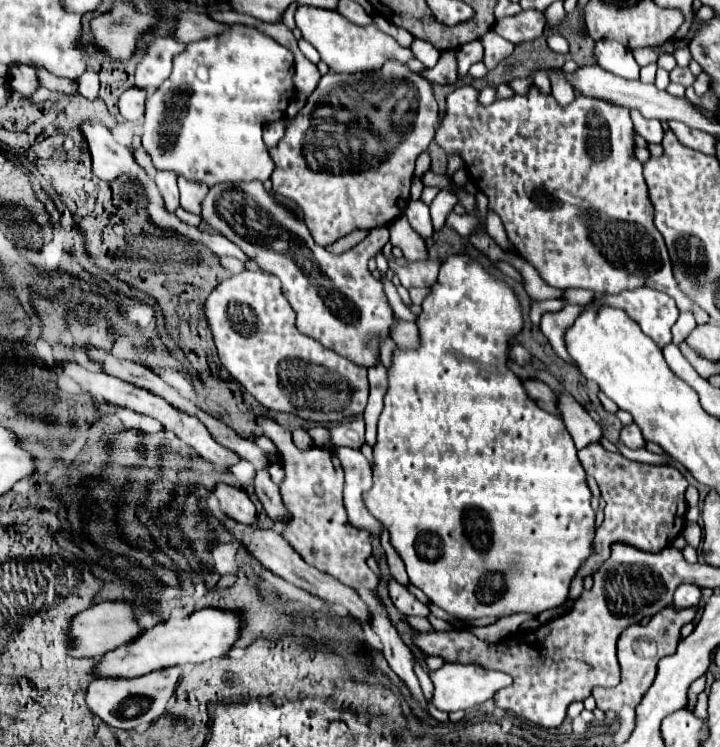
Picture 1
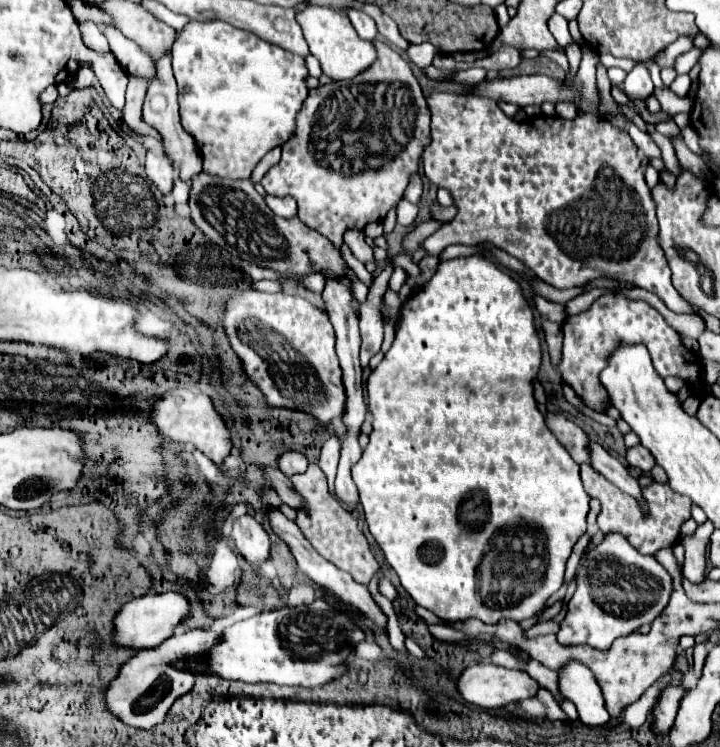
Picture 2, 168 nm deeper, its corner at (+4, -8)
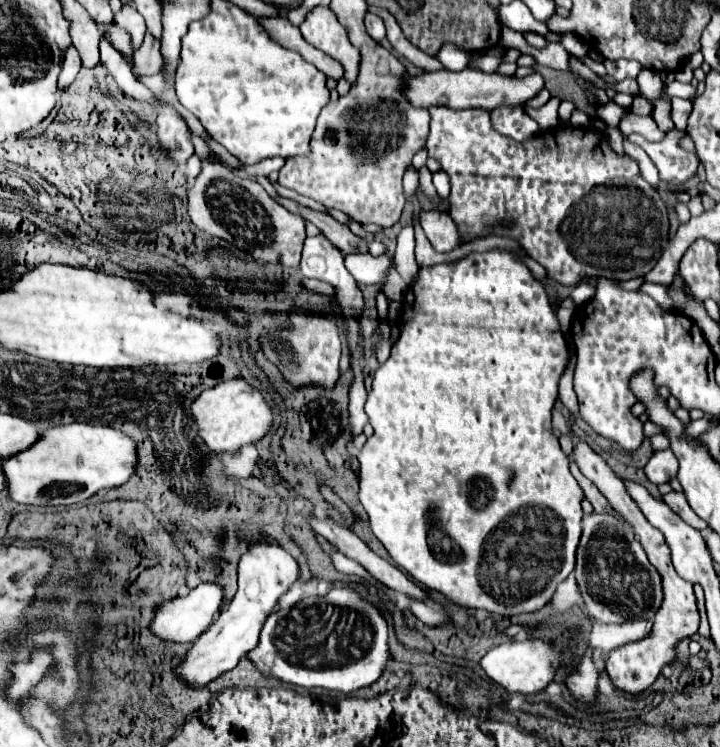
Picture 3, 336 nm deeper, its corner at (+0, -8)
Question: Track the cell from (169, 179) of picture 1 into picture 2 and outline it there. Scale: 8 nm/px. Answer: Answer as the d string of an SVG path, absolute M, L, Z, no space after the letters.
M147 152L147 164L145 164L147 176L159 186L159 190L167 196L173 188L173 164L165 152Z

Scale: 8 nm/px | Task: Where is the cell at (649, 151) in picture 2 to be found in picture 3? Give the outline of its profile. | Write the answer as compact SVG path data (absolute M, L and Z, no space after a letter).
M679 130L667 132L665 140L661 142L649 142L641 134L629 134L629 140L639 144L653 160L653 164L659 170L659 178L667 186L673 186L671 190L685 190L685 182L697 174L697 164L699 164L693 154L679 148L677 144L679 138L681 138Z

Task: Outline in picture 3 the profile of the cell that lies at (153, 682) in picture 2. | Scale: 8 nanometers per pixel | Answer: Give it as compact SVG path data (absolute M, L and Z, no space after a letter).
M249 542L247 552L239 560L239 590L231 604L221 610L219 618L187 648L187 658L173 668L177 680L191 688L203 688L211 680L219 678L223 672L237 666L241 658L247 656L247 650L255 646L259 638L259 626L263 626L263 618L271 614L277 598L291 588L297 580L299 566L289 552L285 552L275 542Z

